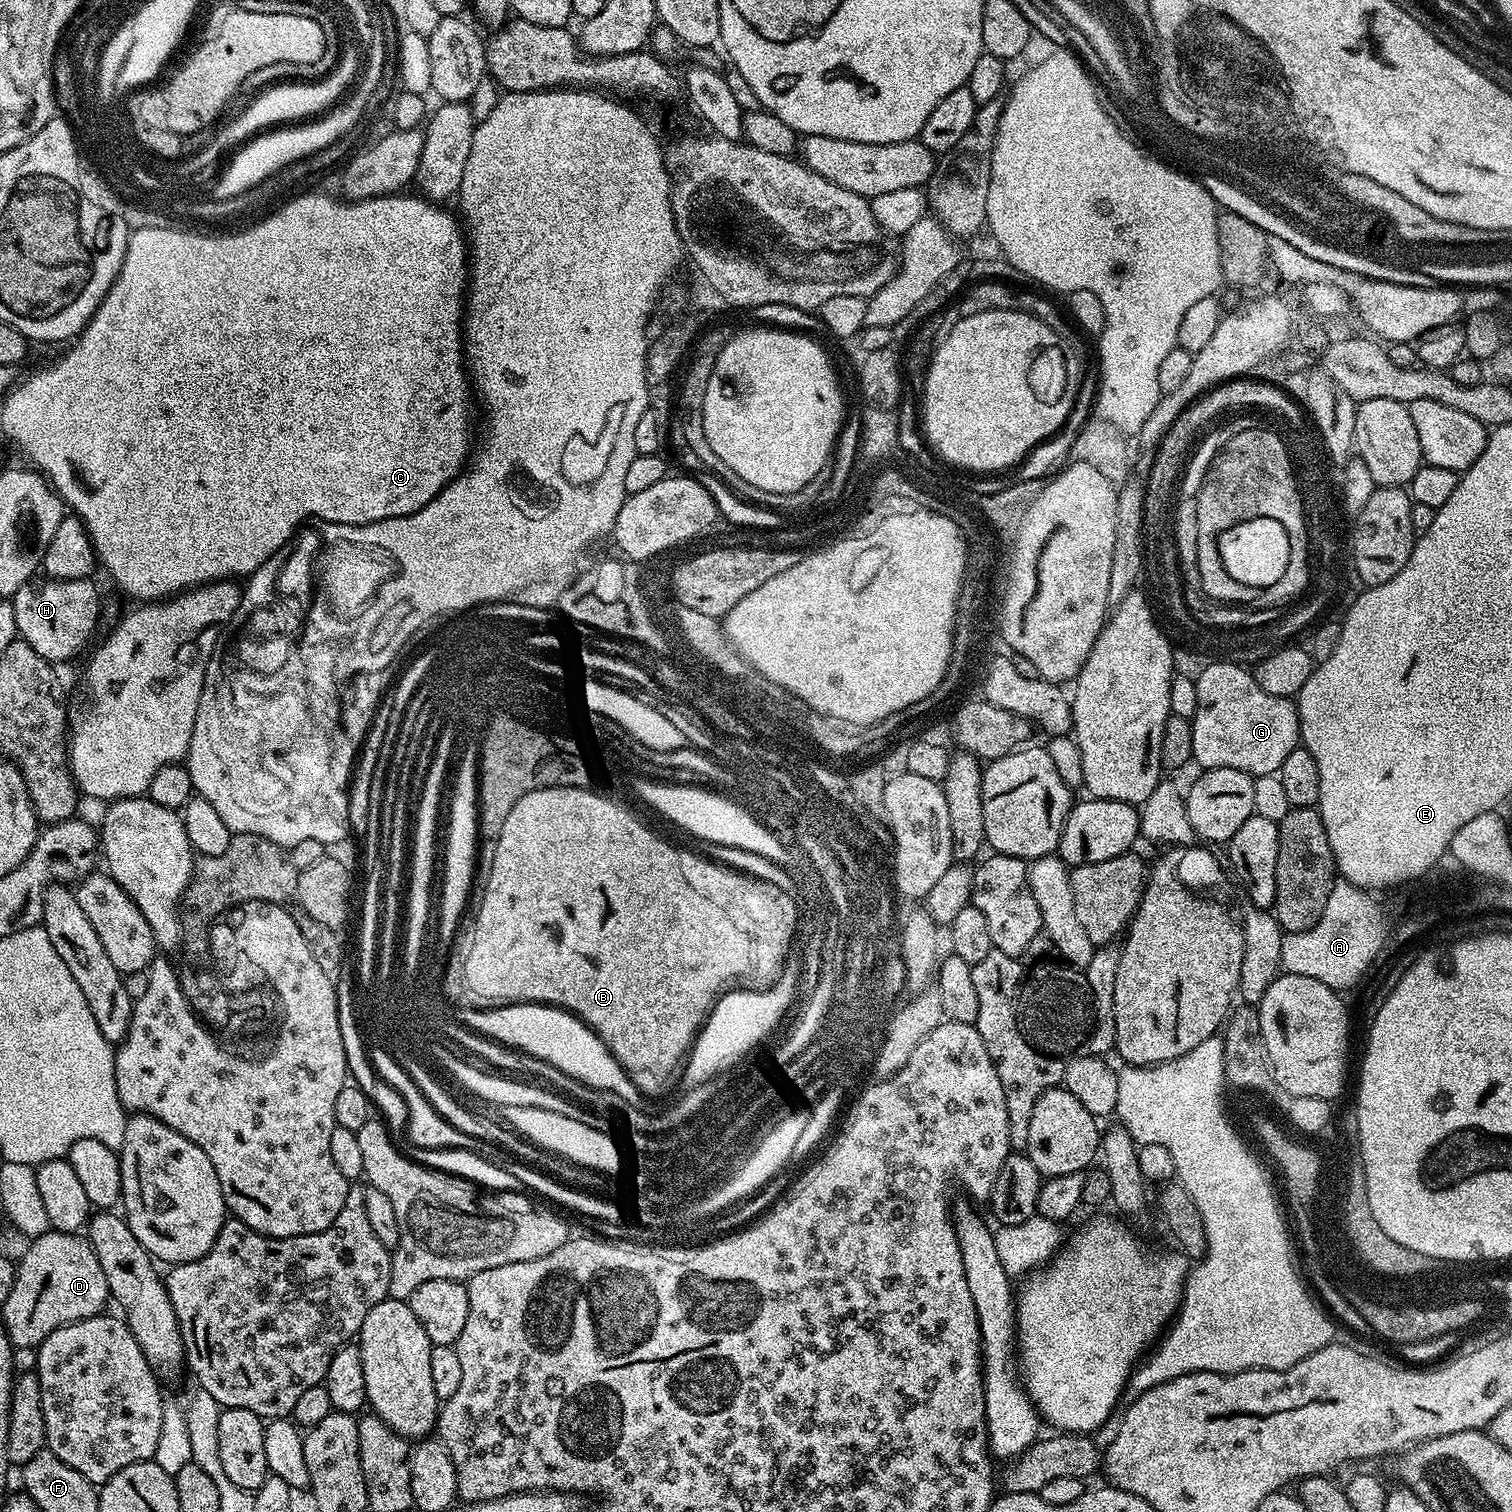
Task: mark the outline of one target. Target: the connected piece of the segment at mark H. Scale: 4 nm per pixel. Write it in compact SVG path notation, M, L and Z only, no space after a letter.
M95 579L38 580L23 584L10 597L19 639L34 646L34 650L51 664L72 660L87 646L100 620L100 592L96 589Z

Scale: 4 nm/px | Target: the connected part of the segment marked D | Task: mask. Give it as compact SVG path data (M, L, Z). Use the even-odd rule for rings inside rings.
M49 1230L29 1244L24 1257L19 1257L10 1298L2 1306L2 1326L13 1348L37 1349L54 1330L101 1315L110 1297L106 1274L102 1274L92 1244L83 1235Z

